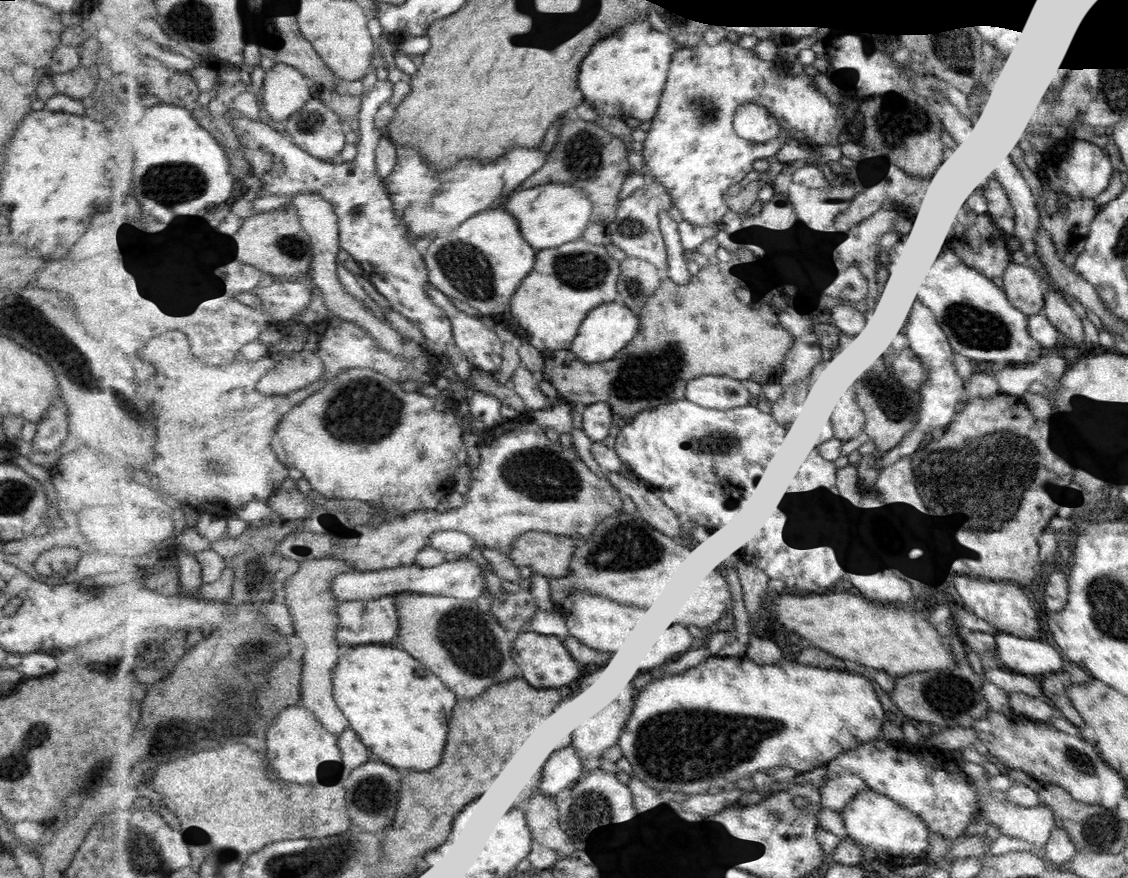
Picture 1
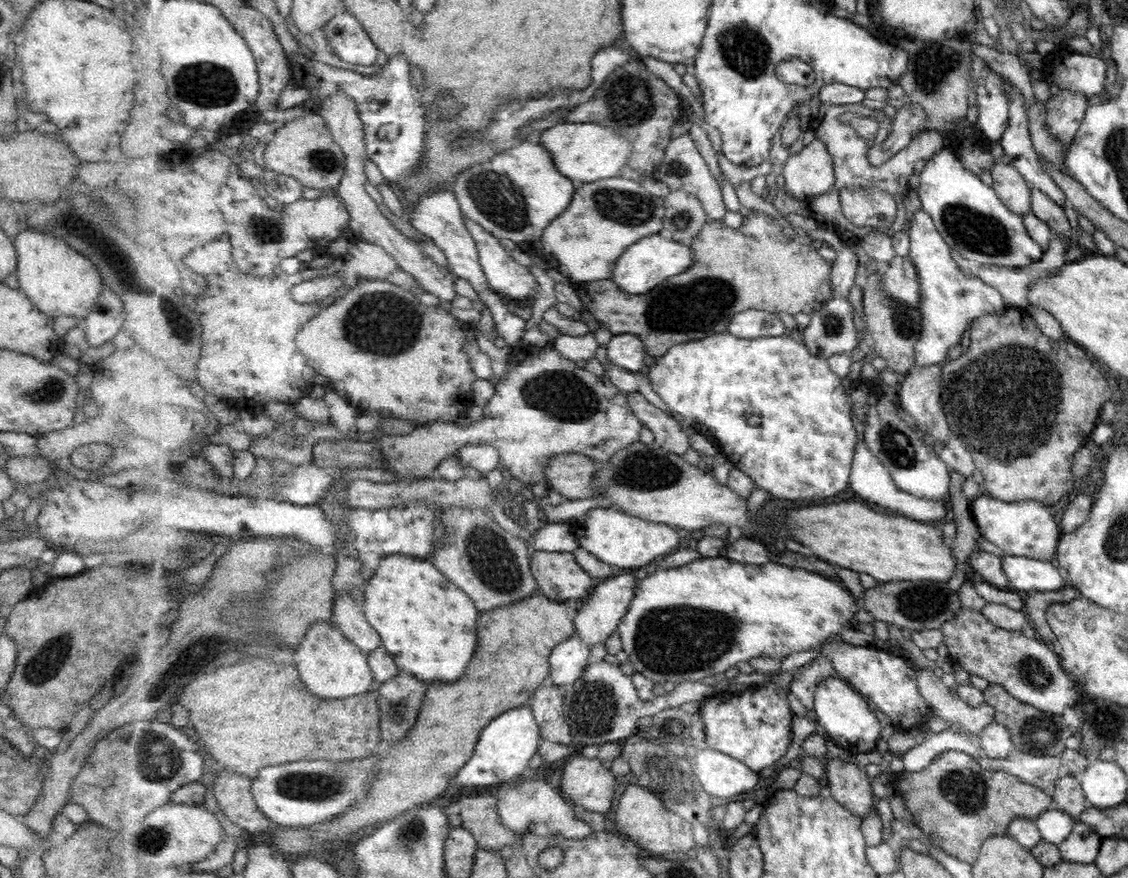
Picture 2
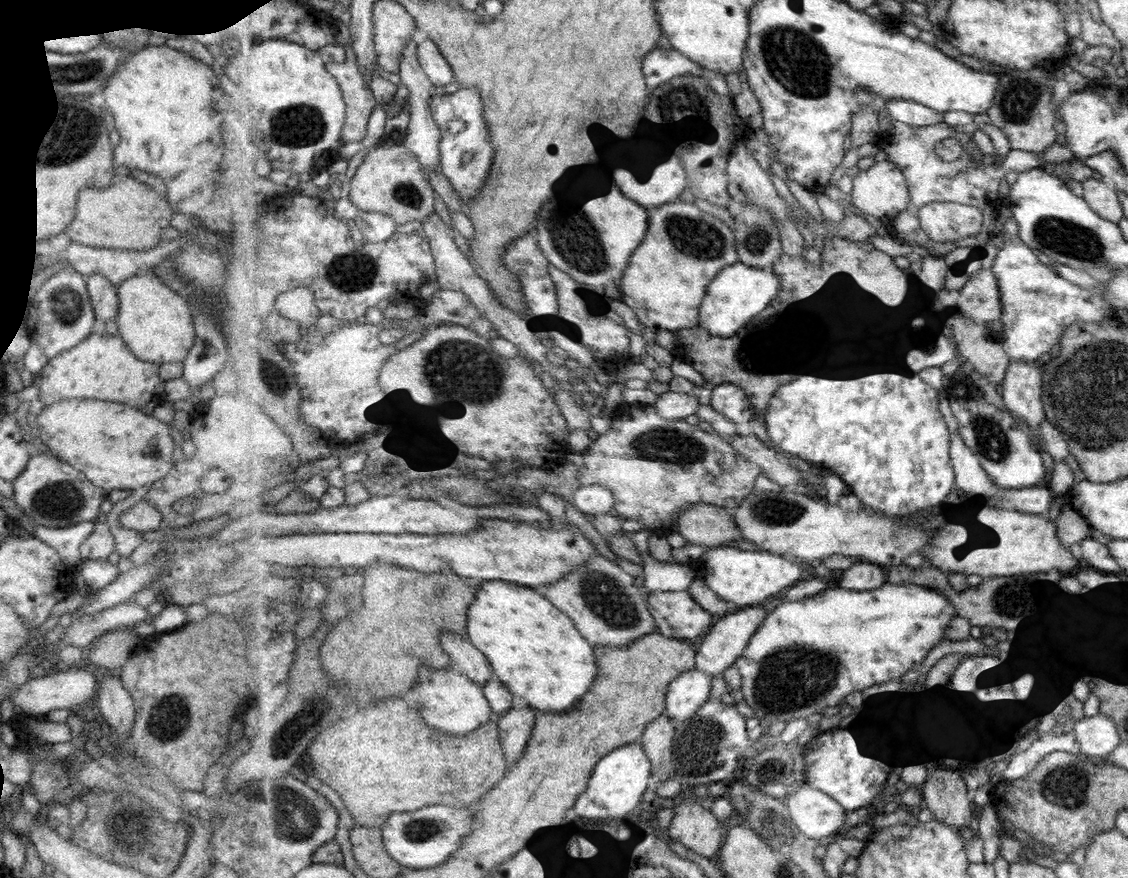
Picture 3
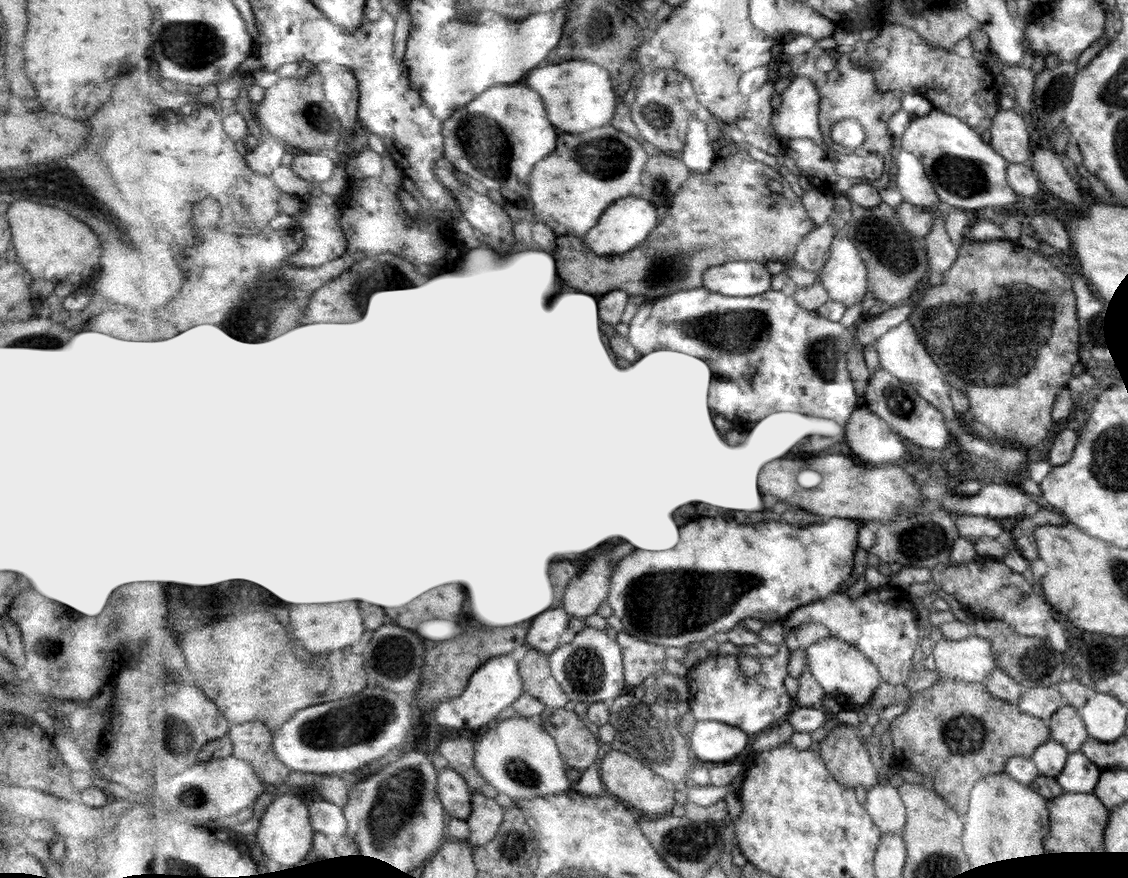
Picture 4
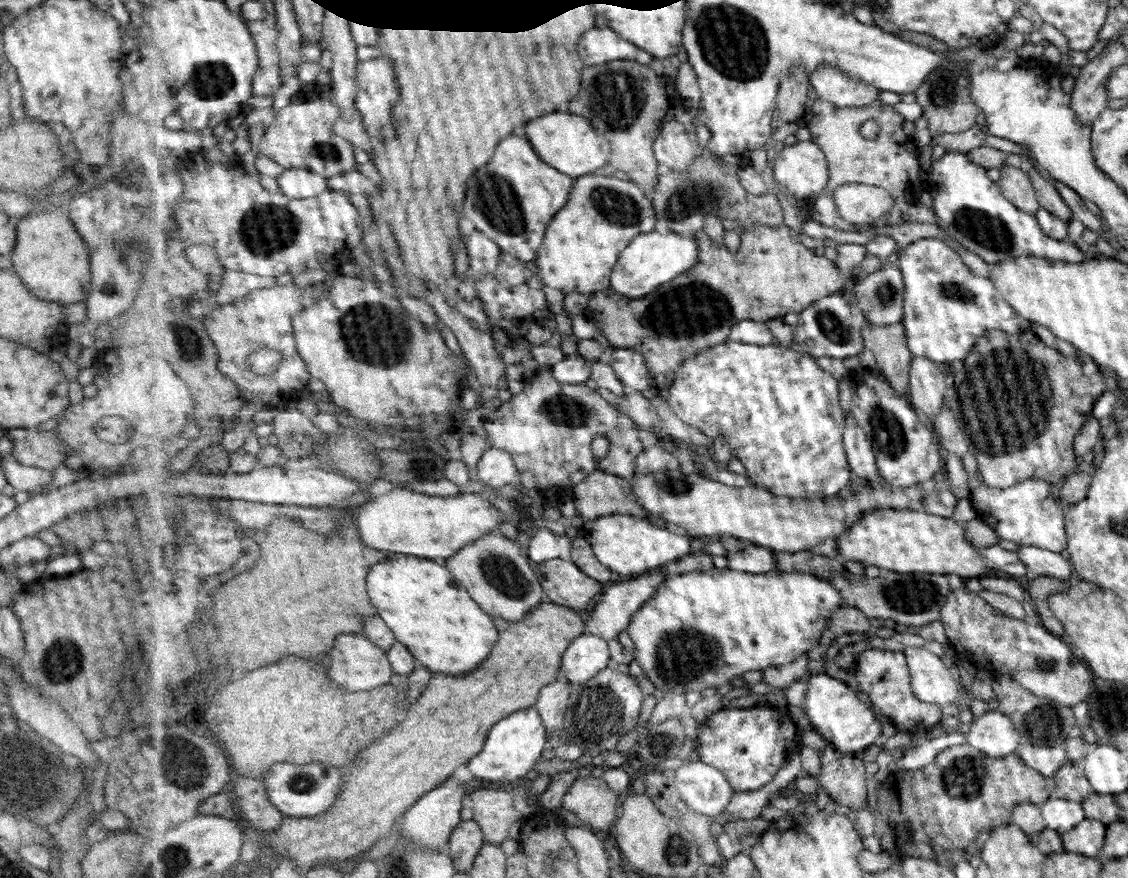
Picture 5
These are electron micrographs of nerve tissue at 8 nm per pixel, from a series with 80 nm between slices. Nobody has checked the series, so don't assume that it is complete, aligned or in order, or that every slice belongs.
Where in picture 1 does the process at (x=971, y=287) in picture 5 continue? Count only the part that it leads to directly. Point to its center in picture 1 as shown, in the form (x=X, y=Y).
(x=941, y=391)

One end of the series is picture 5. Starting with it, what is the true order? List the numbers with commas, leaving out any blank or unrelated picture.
5, 3, 2, 1, 4

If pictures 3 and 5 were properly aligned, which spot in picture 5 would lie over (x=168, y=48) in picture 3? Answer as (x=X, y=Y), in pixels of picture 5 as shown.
(x=78, y=0)

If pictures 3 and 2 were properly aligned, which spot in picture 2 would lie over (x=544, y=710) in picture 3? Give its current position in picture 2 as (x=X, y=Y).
(x=436, y=679)

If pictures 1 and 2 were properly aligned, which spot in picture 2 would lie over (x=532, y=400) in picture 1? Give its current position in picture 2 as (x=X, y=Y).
(x=559, y=324)

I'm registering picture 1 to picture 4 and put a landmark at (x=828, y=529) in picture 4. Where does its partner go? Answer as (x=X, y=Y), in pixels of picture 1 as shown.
(x=848, y=677)

